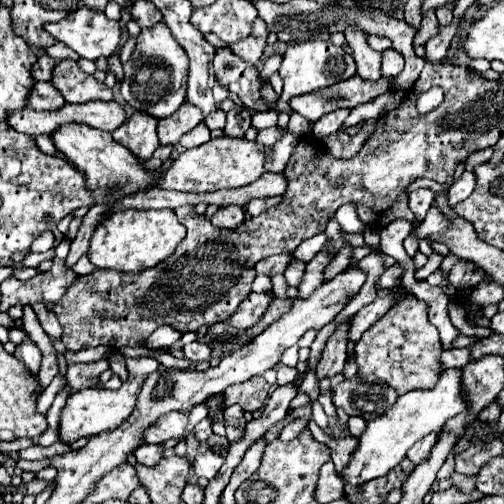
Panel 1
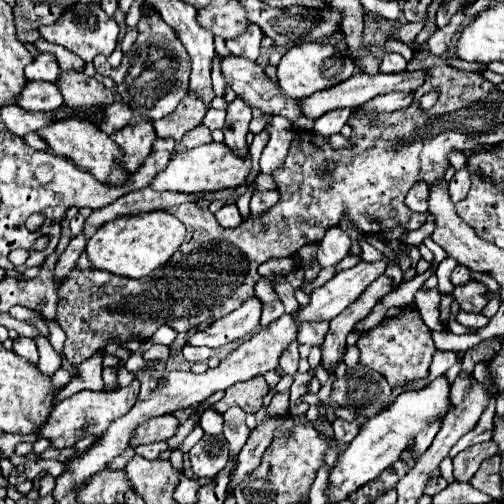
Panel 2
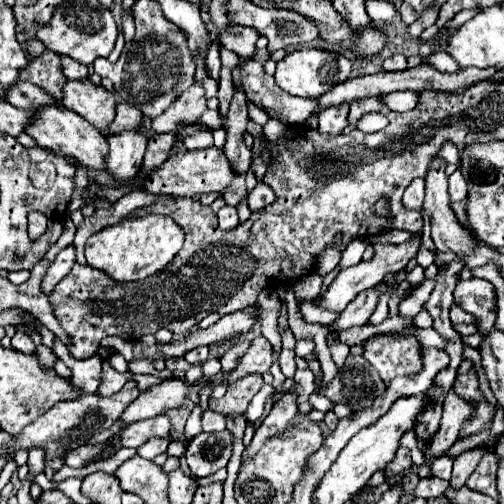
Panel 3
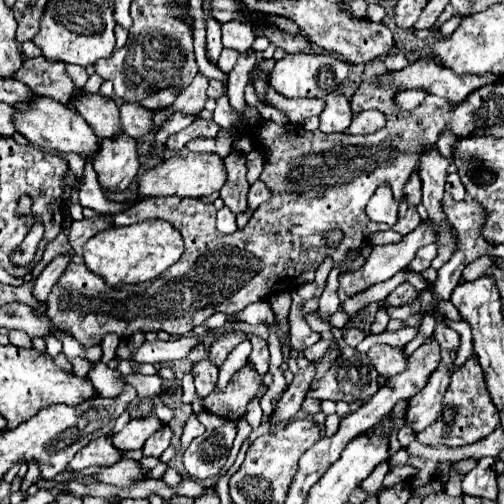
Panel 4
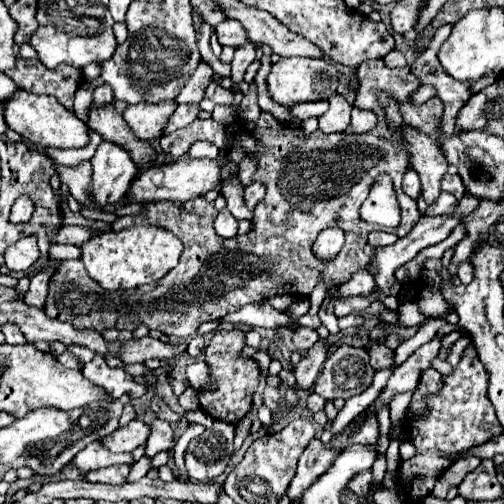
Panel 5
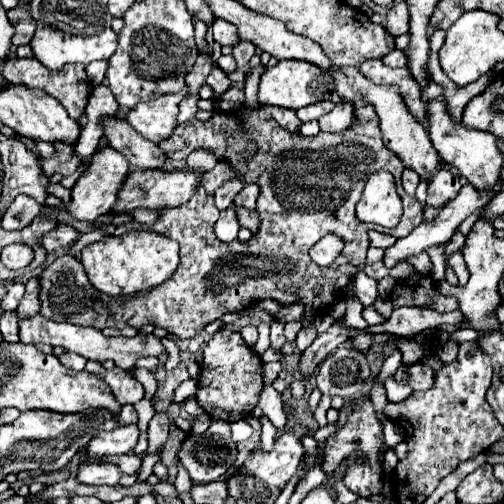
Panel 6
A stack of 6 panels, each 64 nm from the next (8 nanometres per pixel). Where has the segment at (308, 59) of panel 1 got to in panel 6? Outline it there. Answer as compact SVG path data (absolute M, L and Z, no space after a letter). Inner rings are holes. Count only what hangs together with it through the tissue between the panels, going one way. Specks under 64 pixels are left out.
M284 60L276 66L269 67L258 84L258 104L260 106L278 106L278 108L290 108L298 110L308 104L316 104L320 100L332 100L338 102L338 96L334 94L332 76L324 70L320 70L314 64L306 64L300 60Z

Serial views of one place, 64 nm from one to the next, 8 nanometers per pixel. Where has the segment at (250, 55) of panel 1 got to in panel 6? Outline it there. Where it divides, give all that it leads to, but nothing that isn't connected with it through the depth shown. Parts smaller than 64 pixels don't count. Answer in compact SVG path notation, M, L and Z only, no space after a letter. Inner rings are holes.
M216 20L216 22L212 24L212 30L214 30L214 40L216 40L218 44L222 44L222 46L224 46L224 44L232 46L232 44L238 44L238 42L240 42L234 24L226 24L224 20Z

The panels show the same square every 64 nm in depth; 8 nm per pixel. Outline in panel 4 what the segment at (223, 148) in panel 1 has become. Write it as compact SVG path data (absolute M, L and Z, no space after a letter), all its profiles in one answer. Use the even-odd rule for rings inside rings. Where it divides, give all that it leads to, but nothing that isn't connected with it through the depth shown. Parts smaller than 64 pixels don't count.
M182 152L162 164L144 172L138 180L140 198L156 198L156 196L178 196L178 198L202 198L212 192L218 192L226 182L224 162L216 154L194 154Z

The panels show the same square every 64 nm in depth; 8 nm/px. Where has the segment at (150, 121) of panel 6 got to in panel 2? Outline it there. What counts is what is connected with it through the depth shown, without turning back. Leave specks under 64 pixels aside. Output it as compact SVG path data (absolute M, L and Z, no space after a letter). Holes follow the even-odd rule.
M114 102L110 104L108 108L104 108L104 120L98 122L100 130L104 130L106 134L112 134L124 126L130 124L132 120L132 110L128 108L128 104L120 104L120 102Z

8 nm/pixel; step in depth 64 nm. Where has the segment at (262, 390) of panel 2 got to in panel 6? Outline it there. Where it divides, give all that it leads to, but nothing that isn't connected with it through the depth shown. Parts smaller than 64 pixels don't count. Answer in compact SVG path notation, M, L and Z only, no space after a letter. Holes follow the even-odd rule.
M228 328L216 332L210 338L210 342L204 346L202 356L202 372L196 392L198 404L208 412L212 420L236 422L246 418L256 408L260 392L264 388L260 356L242 340L238 332L232 332Z

